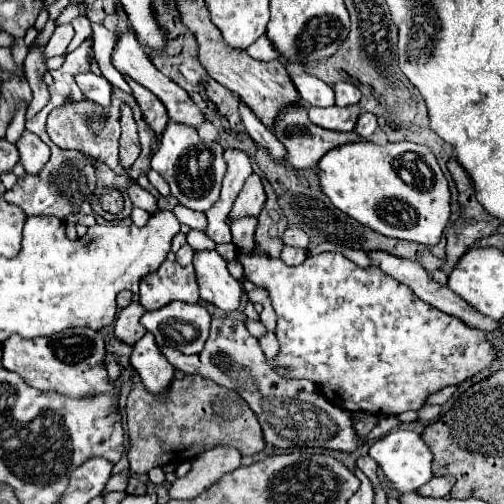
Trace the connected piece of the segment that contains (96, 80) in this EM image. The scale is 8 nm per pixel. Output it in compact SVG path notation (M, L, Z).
M87 72L87 74L77 74L75 82L77 82L77 86L81 88L81 92L89 100L93 100L93 102L97 102L101 106L109 104L109 100L111 100L109 96L111 96L111 88L113 86L109 84L109 80L105 76L97 76L97 74Z

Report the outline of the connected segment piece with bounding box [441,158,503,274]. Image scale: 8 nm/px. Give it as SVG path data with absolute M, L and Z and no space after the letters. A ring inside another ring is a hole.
M453 158L449 160L449 172L459 190L461 216L447 230L447 260L441 266L441 270L447 274L451 272L451 268L455 268L457 260L475 244L475 240L491 236L503 224L503 222L495 220L491 214L487 214L487 210L481 208L481 204L477 202L477 198L473 194L467 172Z

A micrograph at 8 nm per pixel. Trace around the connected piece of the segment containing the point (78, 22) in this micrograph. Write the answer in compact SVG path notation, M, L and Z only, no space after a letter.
M85 14L77 16L71 24L73 24L73 28L75 28L75 36L73 36L73 40L71 40L67 52L73 52L81 42L85 42L85 40L93 34L93 30L91 30L91 22L89 22L89 18L87 18Z

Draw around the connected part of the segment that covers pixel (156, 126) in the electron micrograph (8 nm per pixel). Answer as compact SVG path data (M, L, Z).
M125 76L125 80L127 80L127 84L129 84L129 88L131 88L133 96L135 96L135 100L139 102L139 106L143 110L143 118L151 124L151 128L157 132L157 136L161 136L163 128L169 122L169 116L167 116L165 106L161 104L161 100L153 92L149 92L145 86L137 84L133 78Z

